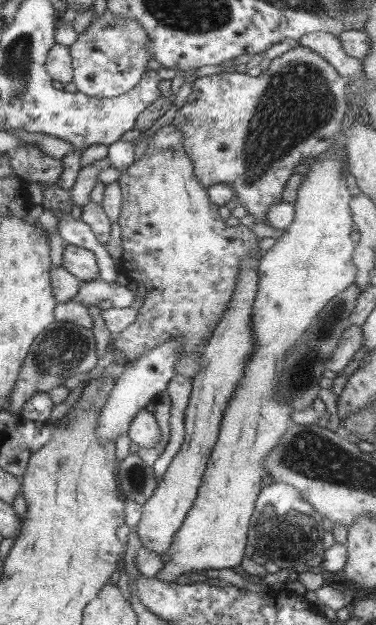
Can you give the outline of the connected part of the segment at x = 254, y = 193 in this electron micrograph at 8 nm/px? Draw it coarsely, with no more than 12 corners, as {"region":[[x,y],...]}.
{"region":[[298,46],[197,77],[171,123],[253,224],[335,145],[347,78]]}

